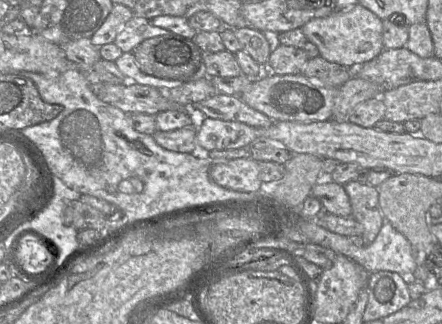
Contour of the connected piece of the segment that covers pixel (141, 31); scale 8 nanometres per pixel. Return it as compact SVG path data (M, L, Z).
M133 16L118 33L113 43L123 52L131 52L143 40L167 33L168 30L154 26L150 20Z

